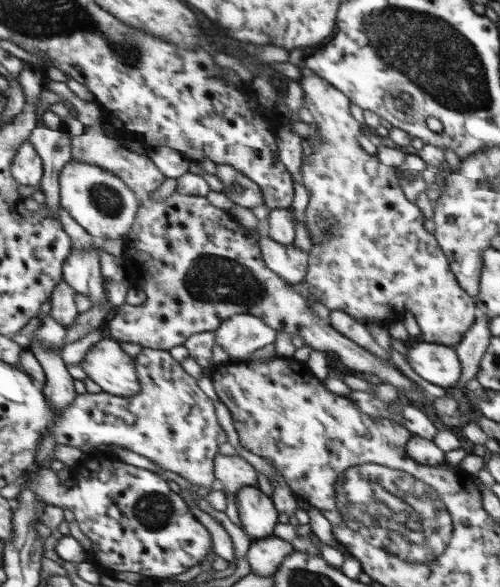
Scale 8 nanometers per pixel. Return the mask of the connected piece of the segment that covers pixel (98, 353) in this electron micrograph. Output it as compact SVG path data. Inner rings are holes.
M106 337L91 348L82 365L90 378L98 383L103 391L119 397L133 397L142 393L141 375L138 371L137 359L129 355L121 343L122 340Z

